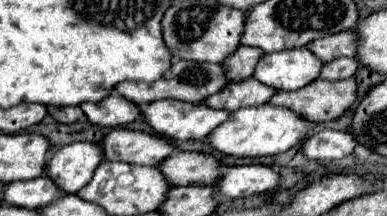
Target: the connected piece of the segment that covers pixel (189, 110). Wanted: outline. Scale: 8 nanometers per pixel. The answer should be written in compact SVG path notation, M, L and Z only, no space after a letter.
M157 100L145 106L141 116L155 134L165 136L167 140L185 142L207 138L211 130L227 120L229 112L181 100Z

